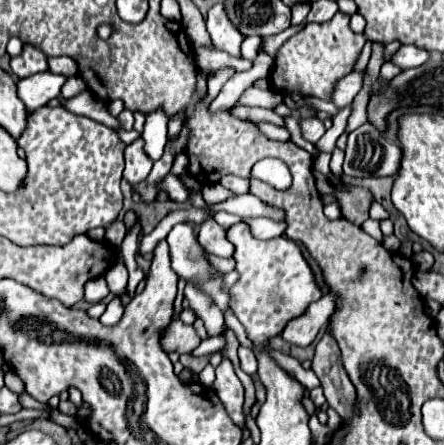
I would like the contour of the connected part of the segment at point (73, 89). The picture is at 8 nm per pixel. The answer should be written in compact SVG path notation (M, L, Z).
M75 75L75 77L71 77L71 79L65 81L65 85L61 87L61 95L59 95L59 97L63 97L63 99L71 99L71 97L79 95L81 91L87 91L87 85Z

